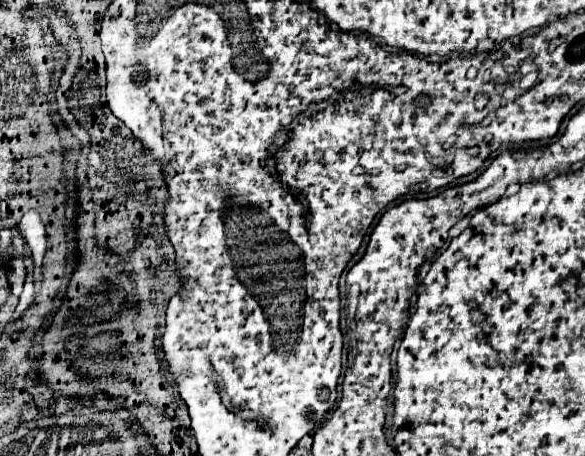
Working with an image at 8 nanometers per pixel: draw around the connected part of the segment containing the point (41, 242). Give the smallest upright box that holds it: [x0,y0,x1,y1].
[18,210,46,292]

